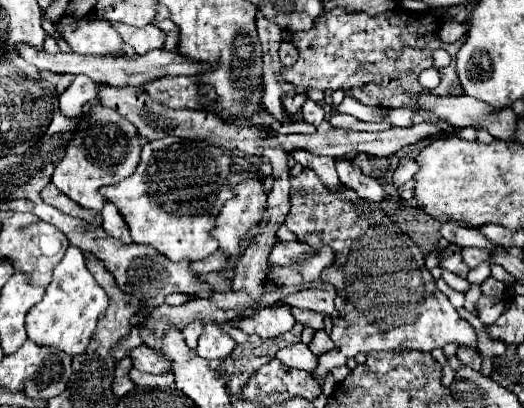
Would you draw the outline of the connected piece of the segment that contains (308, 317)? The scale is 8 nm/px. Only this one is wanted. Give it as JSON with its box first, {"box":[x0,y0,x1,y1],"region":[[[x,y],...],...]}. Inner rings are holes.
{"box":[291,308,323,330],"region":[[[293,308],[291,310],[295,320],[303,326],[309,326],[313,330],[323,330],[323,314],[321,312],[313,312],[313,310],[299,310],[299,308]]]}

